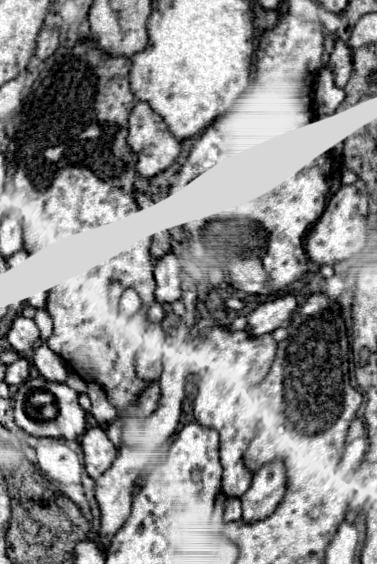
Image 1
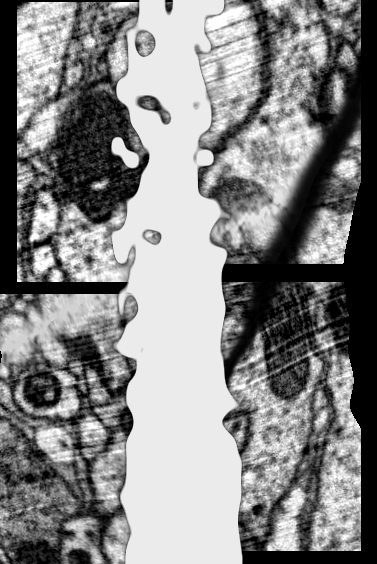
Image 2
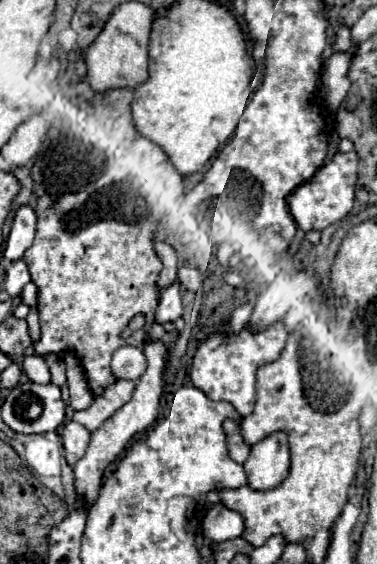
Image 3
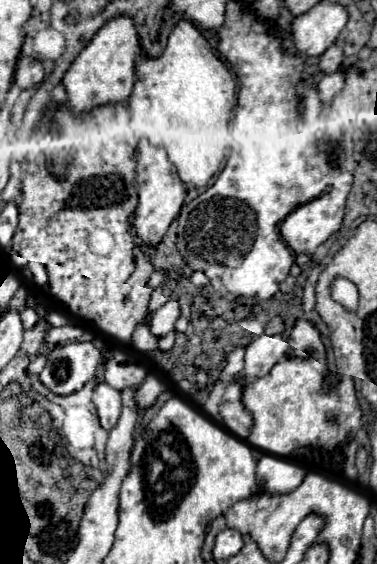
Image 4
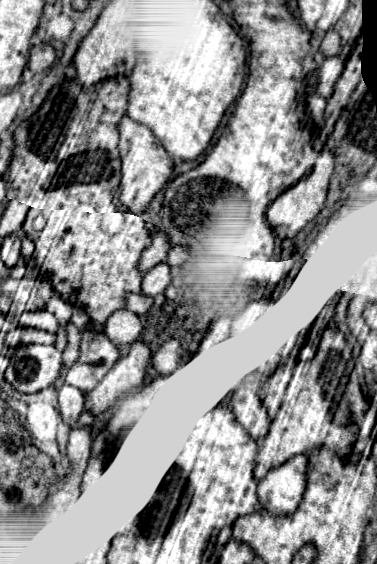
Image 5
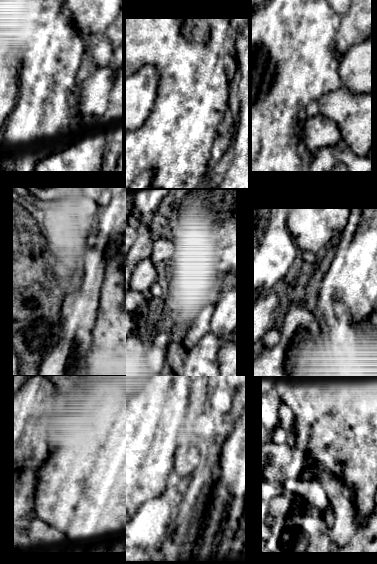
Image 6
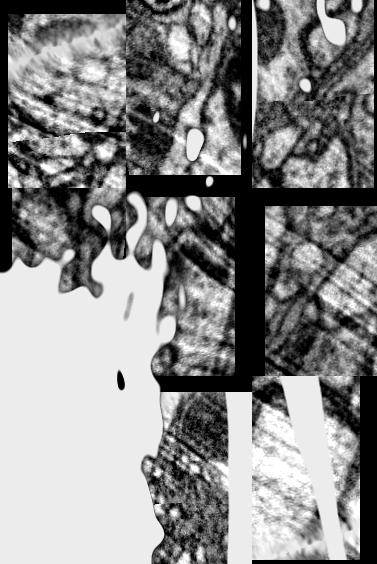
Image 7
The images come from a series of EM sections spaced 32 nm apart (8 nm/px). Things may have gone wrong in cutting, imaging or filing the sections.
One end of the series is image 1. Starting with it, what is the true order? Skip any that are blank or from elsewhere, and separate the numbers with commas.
1, 2, 3, 6, 5, 4, 7

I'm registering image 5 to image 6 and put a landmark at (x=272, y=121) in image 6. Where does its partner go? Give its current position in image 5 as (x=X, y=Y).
(x=182, y=544)

